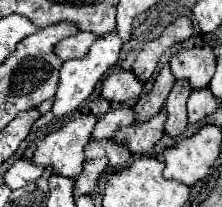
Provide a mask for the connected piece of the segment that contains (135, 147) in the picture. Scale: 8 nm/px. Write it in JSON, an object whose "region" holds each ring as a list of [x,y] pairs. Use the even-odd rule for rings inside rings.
{"region":[[[161,110],[147,122],[135,122],[123,130],[117,130],[115,132],[117,144],[125,144],[135,156],[145,156],[163,136],[163,126],[167,120],[165,114],[167,112]]]}

